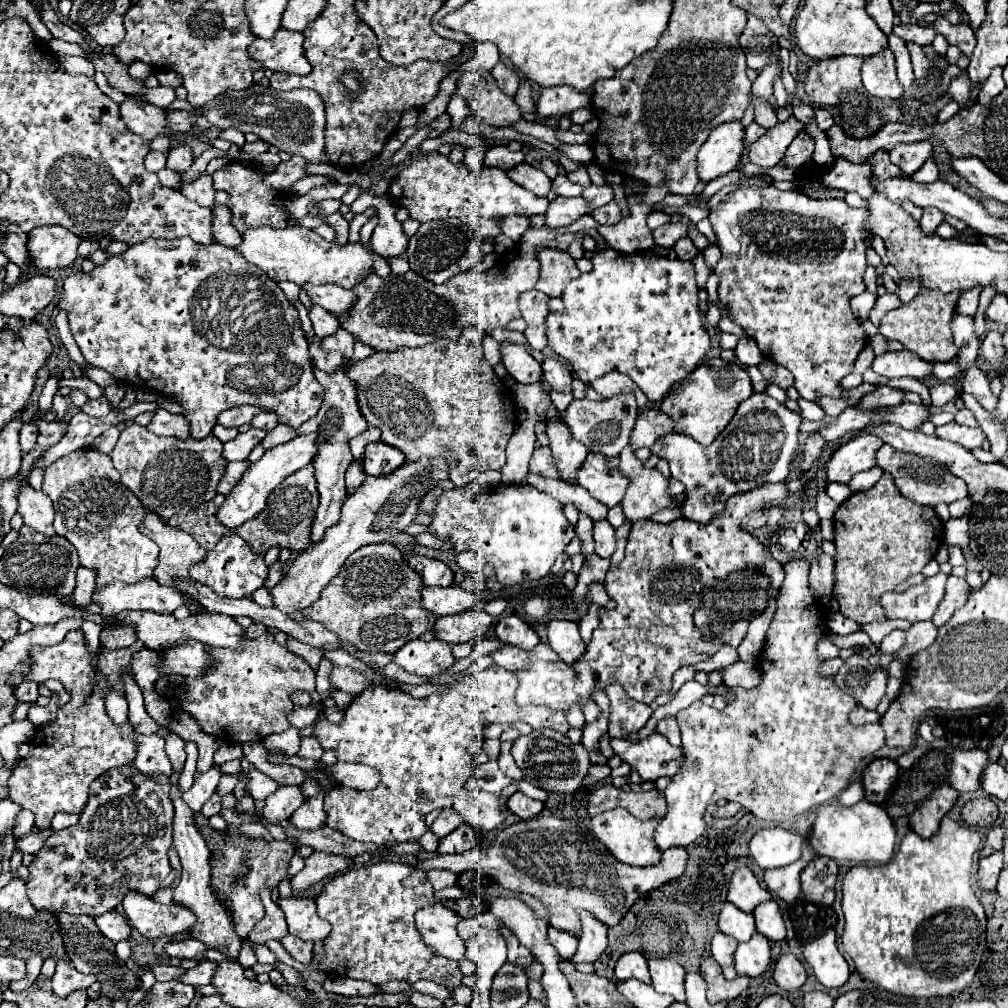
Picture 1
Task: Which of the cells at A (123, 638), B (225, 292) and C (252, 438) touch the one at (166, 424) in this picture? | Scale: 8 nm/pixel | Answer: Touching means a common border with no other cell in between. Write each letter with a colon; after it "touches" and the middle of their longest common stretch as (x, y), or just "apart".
A: apart
B: touches (189, 424)
C: apart

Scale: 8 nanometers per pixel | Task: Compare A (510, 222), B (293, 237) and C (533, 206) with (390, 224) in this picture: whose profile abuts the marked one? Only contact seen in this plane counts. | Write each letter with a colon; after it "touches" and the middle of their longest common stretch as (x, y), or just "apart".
A: apart
B: touches (374, 249)
C: touches (393, 200)

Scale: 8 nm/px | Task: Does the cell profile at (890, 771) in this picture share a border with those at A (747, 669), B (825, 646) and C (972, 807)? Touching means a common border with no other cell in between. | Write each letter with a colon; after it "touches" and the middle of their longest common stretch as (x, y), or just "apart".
A: apart
B: apart
C: apart

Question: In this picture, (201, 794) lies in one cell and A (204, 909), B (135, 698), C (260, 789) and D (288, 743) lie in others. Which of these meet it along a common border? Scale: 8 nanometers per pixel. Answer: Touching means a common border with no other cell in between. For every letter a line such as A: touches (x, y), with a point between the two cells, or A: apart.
A: touches (187, 803)
B: apart
C: apart
D: apart

